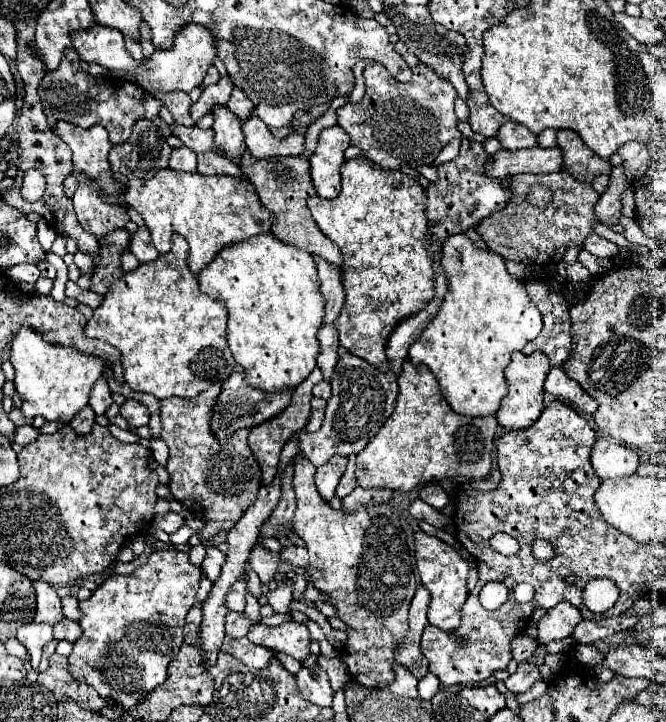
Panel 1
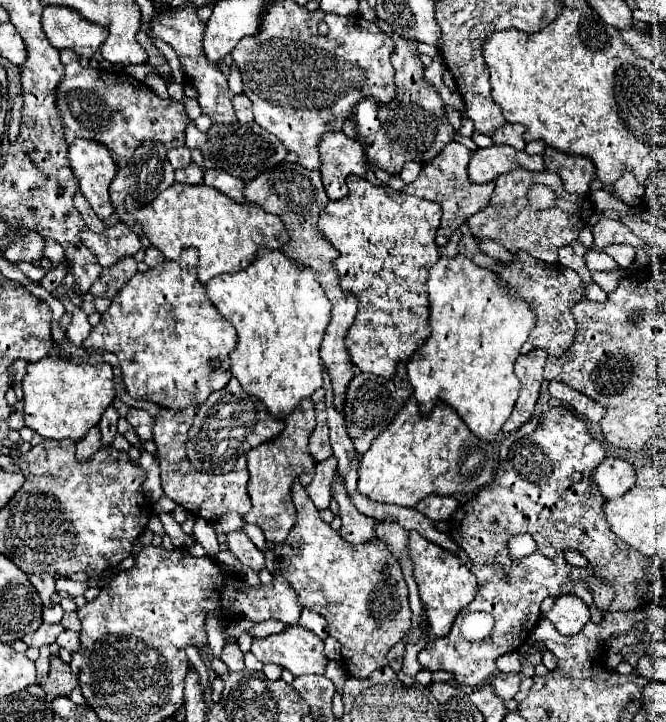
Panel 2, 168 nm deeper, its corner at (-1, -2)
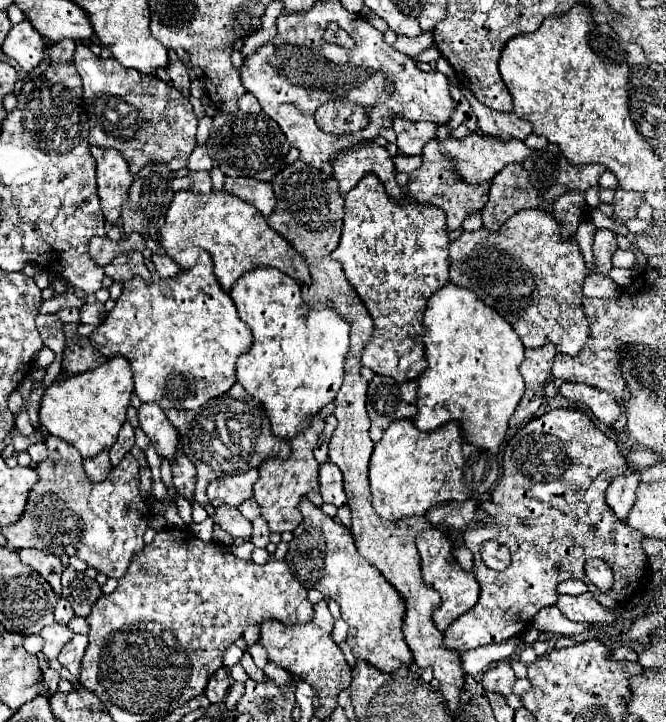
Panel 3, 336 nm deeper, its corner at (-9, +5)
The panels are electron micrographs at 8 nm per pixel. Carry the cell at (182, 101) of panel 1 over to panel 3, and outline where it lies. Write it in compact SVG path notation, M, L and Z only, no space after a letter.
M198 144L194 148L194 152L192 152L190 160L188 160L188 168L190 170L210 170L212 168L212 160L210 160L210 156L206 152L206 146Z

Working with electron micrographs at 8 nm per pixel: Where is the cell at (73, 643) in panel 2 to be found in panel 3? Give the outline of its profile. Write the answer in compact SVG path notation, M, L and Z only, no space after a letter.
M74 634L70 644L66 644L62 648L62 652L58 654L58 662L76 676L80 672L80 660L82 660L82 654L86 650L86 644L88 644L88 638L84 634Z

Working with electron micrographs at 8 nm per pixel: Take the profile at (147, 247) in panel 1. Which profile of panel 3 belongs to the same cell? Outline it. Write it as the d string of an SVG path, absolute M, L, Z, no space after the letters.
M152 254L152 262L154 262L154 266L162 278L170 278L170 276L176 276L180 272L180 266L166 254L164 256Z

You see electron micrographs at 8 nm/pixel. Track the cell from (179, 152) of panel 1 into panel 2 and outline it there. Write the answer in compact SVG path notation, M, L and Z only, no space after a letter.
M190 165L186 169L178 169L176 171L176 183L190 183L190 185L200 185L202 183L202 171L198 165Z

